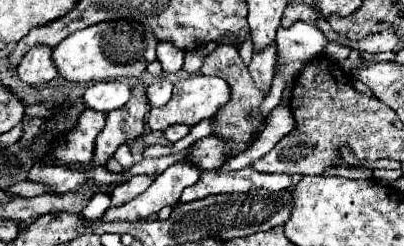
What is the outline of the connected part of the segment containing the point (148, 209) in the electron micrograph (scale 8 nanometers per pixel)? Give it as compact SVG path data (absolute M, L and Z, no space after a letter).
M177 162L171 167L167 167L167 171L163 171L153 185L139 197L131 199L129 205L121 205L121 207L111 207L107 209L107 213L99 219L85 219L87 225L95 225L95 223L111 223L111 221L141 221L141 219L149 219L151 215L157 215L157 211L163 205L175 205L179 203L179 195L185 187L197 183L201 169L197 169L195 165L187 162Z

